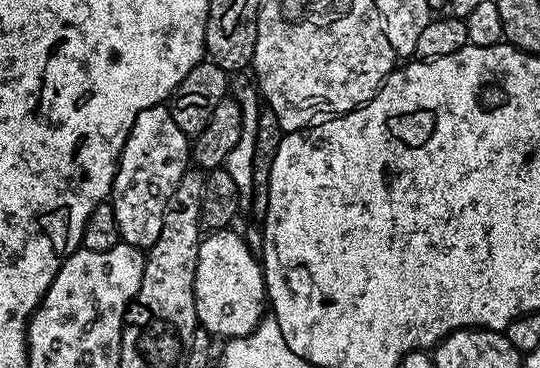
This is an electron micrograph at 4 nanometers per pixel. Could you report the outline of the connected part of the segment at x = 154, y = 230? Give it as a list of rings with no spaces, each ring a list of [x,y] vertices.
[[[167,104],[146,107],[146,111],[134,119],[134,127],[122,147],[110,194],[123,244],[145,251],[152,248],[162,235],[166,203],[170,203],[170,195],[174,195],[174,187],[178,187],[178,179],[182,179],[189,165],[190,138],[184,134],[182,127],[178,127],[178,123],[174,123],[171,108]]]

